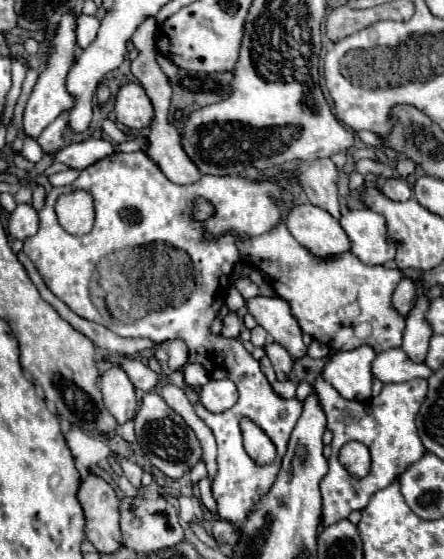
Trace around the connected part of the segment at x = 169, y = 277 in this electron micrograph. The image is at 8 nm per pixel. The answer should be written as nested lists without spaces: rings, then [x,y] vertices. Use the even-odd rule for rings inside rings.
[[[118,151],[86,167],[72,185],[54,187],[48,193],[46,205],[38,217],[38,233],[28,237],[22,249],[36,265],[46,287],[76,315],[106,325],[120,337],[140,337],[157,344],[182,339],[188,345],[188,363],[202,365],[212,380],[228,378],[236,383],[240,399],[232,409],[210,413],[201,403],[194,405],[195,413],[212,429],[218,445],[218,471],[212,479],[212,497],[216,499],[218,507],[216,513],[220,519],[236,525],[242,525],[252,505],[272,487],[280,471],[280,461],[284,457],[288,437],[302,413],[302,403],[298,399],[286,401],[276,395],[260,371],[258,361],[244,349],[244,345],[238,339],[226,339],[222,335],[216,337],[208,327],[226,299],[230,287],[230,271],[240,259],[234,237],[228,235],[228,231],[246,233],[250,237],[270,231],[282,219],[282,211],[276,205],[276,199],[280,197],[284,183],[286,173],[280,173],[270,181],[248,181],[240,177],[200,177],[198,183],[178,185],[172,183],[144,151]],[[78,189],[92,195],[96,211],[92,231],[80,237],[66,233],[54,213],[56,199],[68,191]],[[194,197],[212,201],[216,207],[212,223],[216,231],[226,231],[216,233],[218,239],[212,243],[206,243],[202,233],[196,233],[196,225],[186,219],[186,207]],[[152,243],[156,251],[154,277],[148,277],[148,245]],[[102,267],[114,269],[112,273],[124,273],[128,279],[128,303],[108,303],[108,311],[98,309],[92,303],[90,281],[96,269]],[[242,419],[254,421],[276,445],[276,459],[272,465],[256,465],[254,459],[244,451],[240,433]]]

